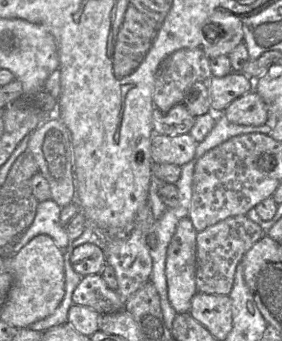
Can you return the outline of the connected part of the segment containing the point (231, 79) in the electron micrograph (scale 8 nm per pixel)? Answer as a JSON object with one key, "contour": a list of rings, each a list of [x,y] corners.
{"contour":[[[232,71],[224,77],[211,79],[211,111],[223,113],[226,107],[238,97],[254,89],[254,80],[241,72]]]}

